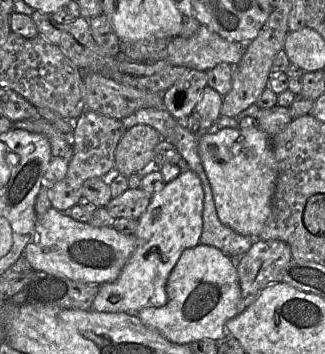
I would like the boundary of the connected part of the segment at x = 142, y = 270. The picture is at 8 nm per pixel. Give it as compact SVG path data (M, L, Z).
M191 169L182 171L174 180L165 183L164 187L151 197L146 211L138 220L135 251L116 280L99 285L99 291L89 310L136 314L143 308L164 306L167 302L166 283L180 255L185 249L200 244L203 229L203 203L204 191L201 180Z

